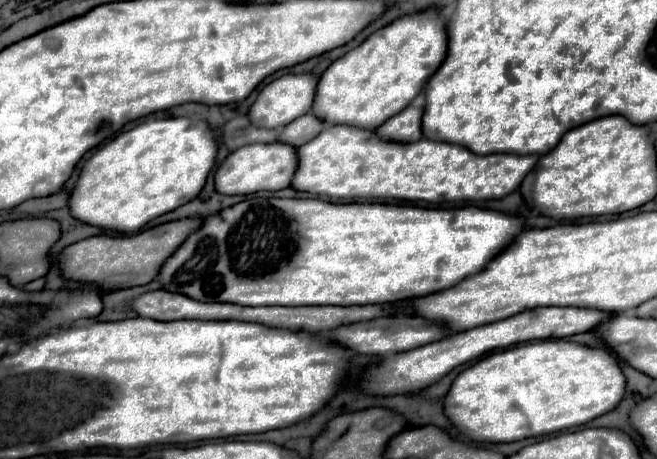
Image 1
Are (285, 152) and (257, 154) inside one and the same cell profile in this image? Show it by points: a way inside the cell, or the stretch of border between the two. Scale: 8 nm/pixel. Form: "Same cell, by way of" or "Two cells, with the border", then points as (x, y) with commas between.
Same cell, by way of (268, 152)

